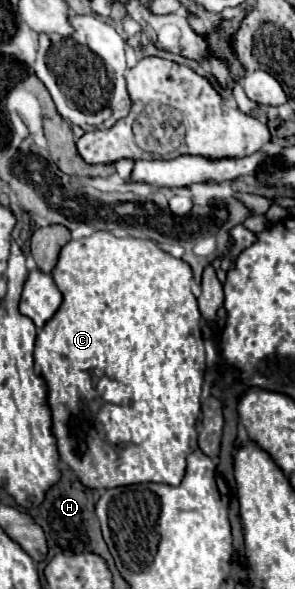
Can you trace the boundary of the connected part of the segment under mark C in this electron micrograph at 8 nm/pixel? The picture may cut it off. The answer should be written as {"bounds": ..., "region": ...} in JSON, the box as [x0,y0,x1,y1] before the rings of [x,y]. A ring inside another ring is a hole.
{"bounds":[34,232,206,490],"region":[[[96,232],[88,238],[70,240],[58,258],[56,268],[52,270],[52,278],[62,292],[64,300],[58,312],[52,316],[50,322],[38,332],[34,360],[36,368],[44,376],[48,384],[48,404],[52,410],[52,434],[58,444],[60,460],[78,476],[78,480],[90,490],[102,488],[116,488],[116,486],[130,486],[140,482],[164,482],[178,486],[184,470],[186,470],[186,456],[198,446],[196,434],[196,418],[200,414],[200,394],[204,384],[204,370],[206,370],[206,352],[200,332],[200,310],[198,302],[192,294],[192,270],[184,260],[178,260],[164,252],[156,242],[144,238],[116,238],[110,232]]]}

